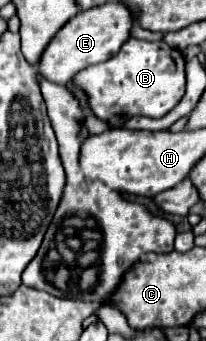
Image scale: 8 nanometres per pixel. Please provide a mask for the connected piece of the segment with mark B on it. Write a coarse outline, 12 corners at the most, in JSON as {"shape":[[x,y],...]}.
{"shape":[[128,38],[72,84],[110,128],[184,96],[182,52]]}

